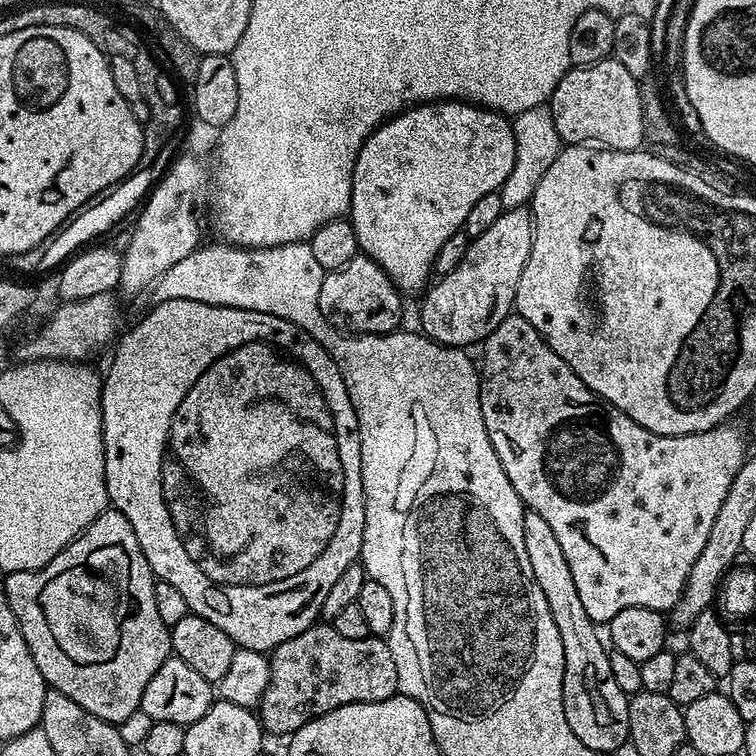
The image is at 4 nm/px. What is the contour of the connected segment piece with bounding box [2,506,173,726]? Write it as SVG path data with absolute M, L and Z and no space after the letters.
M111 506L105 508L90 527L84 529L76 539L70 541L46 566L33 572L9 572L3 579L2 586L6 590L10 610L14 610L14 618L22 630L22 638L26 638L26 646L30 646L34 666L38 666L38 670L42 670L44 683L48 685L49 689L66 694L66 698L78 702L78 706L82 706L82 710L90 710L90 714L94 714L94 718L102 718L107 724L123 725L123 720L128 720L132 715L140 712L146 682L150 682L150 678L154 678L154 674L158 674L160 667L173 655L172 634L170 625L162 622L162 617L158 615L158 605L154 602L156 580L146 562L146 554L142 554L142 546L138 546L138 538L134 534L130 522L126 522L126 518L117 508Z

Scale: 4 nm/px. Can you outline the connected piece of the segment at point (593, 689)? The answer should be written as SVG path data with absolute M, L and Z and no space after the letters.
M525 511L522 538L526 542L526 558L530 558L530 570L534 570L534 582L538 582L542 589L546 606L550 606L550 614L554 618L554 626L558 626L558 635L562 638L562 702L566 710L566 722L570 722L570 730L574 730L574 734L578 734L578 738L590 746L590 750L598 750L602 754L615 753L628 740L629 693L618 690L618 682L614 682L609 649L602 636L600 641L596 633L599 632L598 625L592 621L590 614L586 614L578 598L570 566L566 566L566 554L562 554L562 546L554 530L550 530L546 518L534 511Z

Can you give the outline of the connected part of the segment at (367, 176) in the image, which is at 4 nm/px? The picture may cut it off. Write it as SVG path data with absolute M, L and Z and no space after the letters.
M442 100L431 104L417 104L414 108L405 108L403 112L399 112L391 120L384 121L379 128L376 128L364 139L364 145L358 154L358 162L354 162L350 219L354 226L354 234L358 238L360 252L376 262L382 271L392 279L401 293L408 294L408 292L416 291L419 293L425 287L424 279L430 276L434 258L438 254L438 250L442 250L442 245L446 243L446 238L450 238L450 234L463 229L466 214L470 214L470 210L474 207L474 202L478 202L478 198L482 198L486 194L501 188L506 182L510 170L514 170L515 157L516 147L514 146L512 120L505 116L503 112L494 112L490 108L481 108L479 104L466 104L462 100Z

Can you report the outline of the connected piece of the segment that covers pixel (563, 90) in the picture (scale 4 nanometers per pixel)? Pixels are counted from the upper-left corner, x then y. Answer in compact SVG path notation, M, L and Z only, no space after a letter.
M615 58L569 68L554 90L550 107L554 126L565 145L595 142L613 152L635 152L645 143L640 80Z

